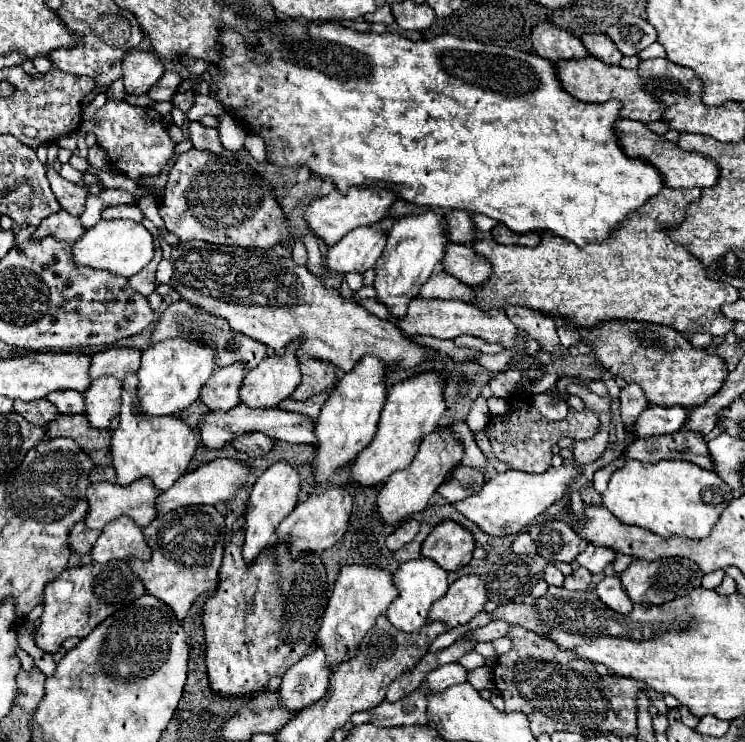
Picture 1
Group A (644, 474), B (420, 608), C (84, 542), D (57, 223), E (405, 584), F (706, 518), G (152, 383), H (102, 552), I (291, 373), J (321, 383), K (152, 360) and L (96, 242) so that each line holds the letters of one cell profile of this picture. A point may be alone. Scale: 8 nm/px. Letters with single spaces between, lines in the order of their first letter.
A F
B E
C
D
G K
H
I
J
L

